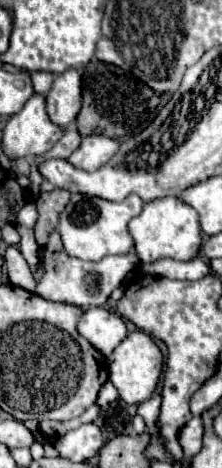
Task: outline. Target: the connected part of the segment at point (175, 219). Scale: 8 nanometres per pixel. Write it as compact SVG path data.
M156 198L154 202L146 202L142 212L130 220L128 228L142 264L154 262L164 256L174 260L190 260L198 254L202 244L198 212L180 198Z

